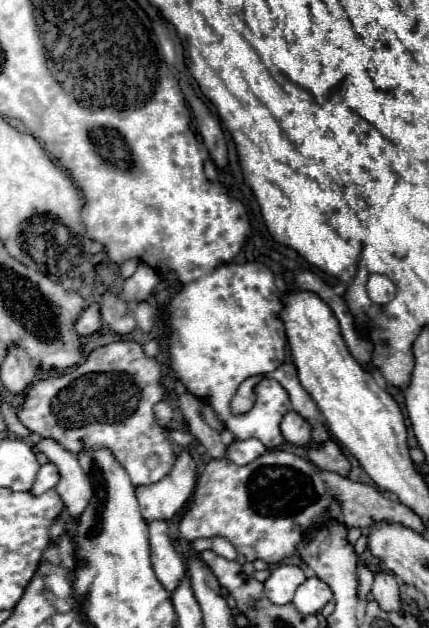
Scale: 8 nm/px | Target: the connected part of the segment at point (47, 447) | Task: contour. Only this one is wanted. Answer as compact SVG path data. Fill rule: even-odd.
M41 439L39 443L35 443L35 449L59 469L61 477L55 491L61 495L69 515L79 517L79 513L83 513L87 501L91 499L91 483L87 481L79 459L55 439Z

